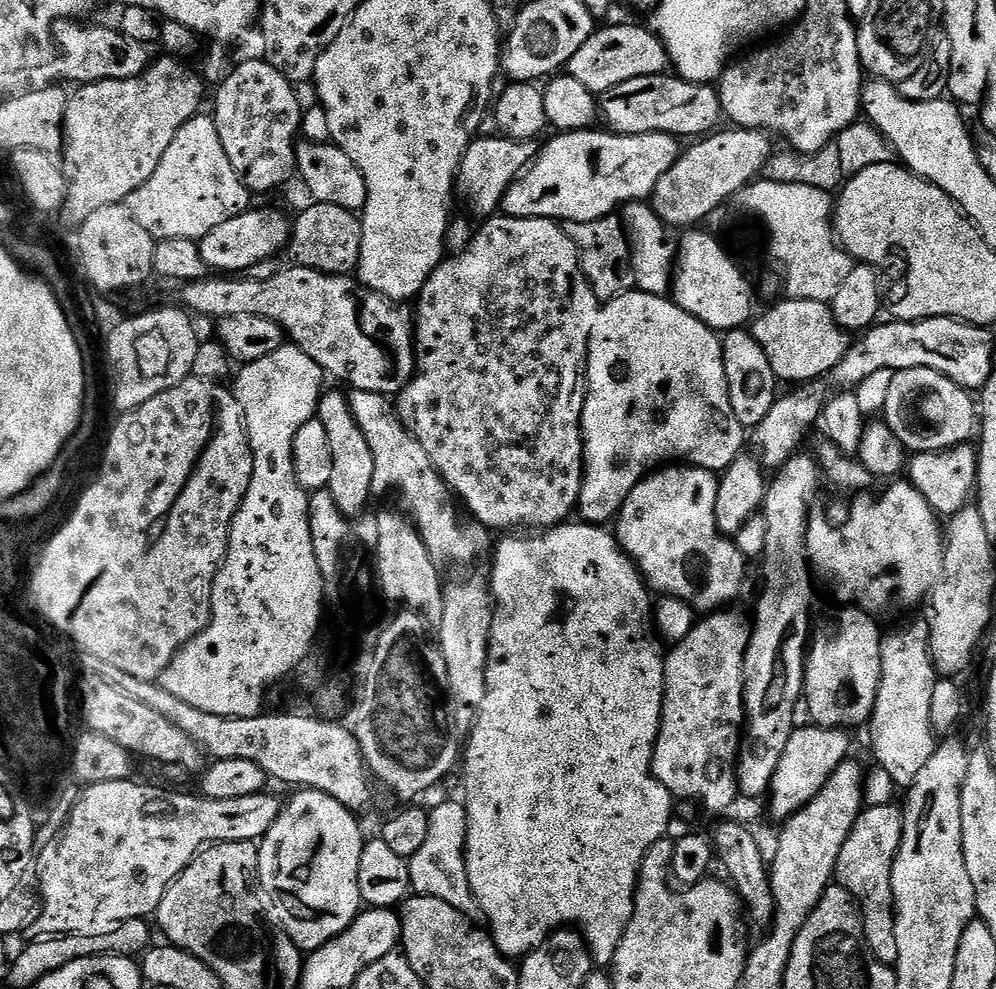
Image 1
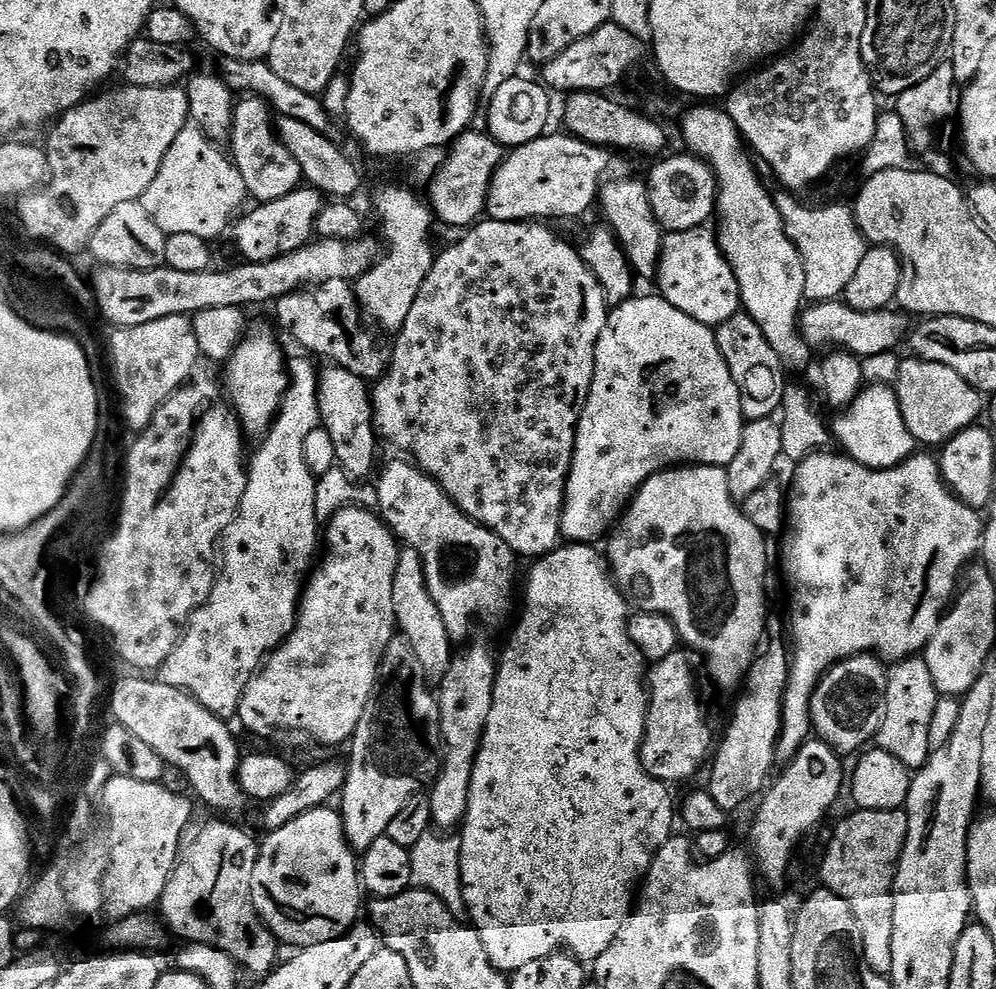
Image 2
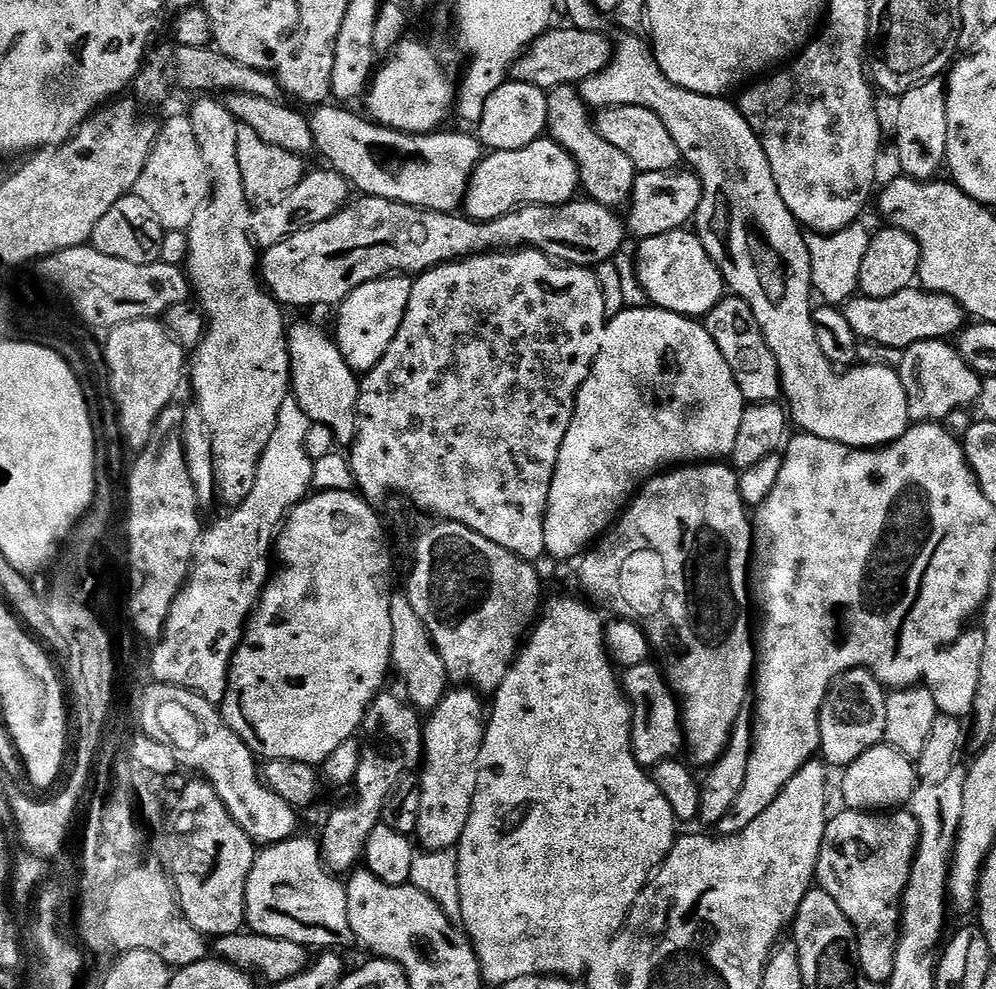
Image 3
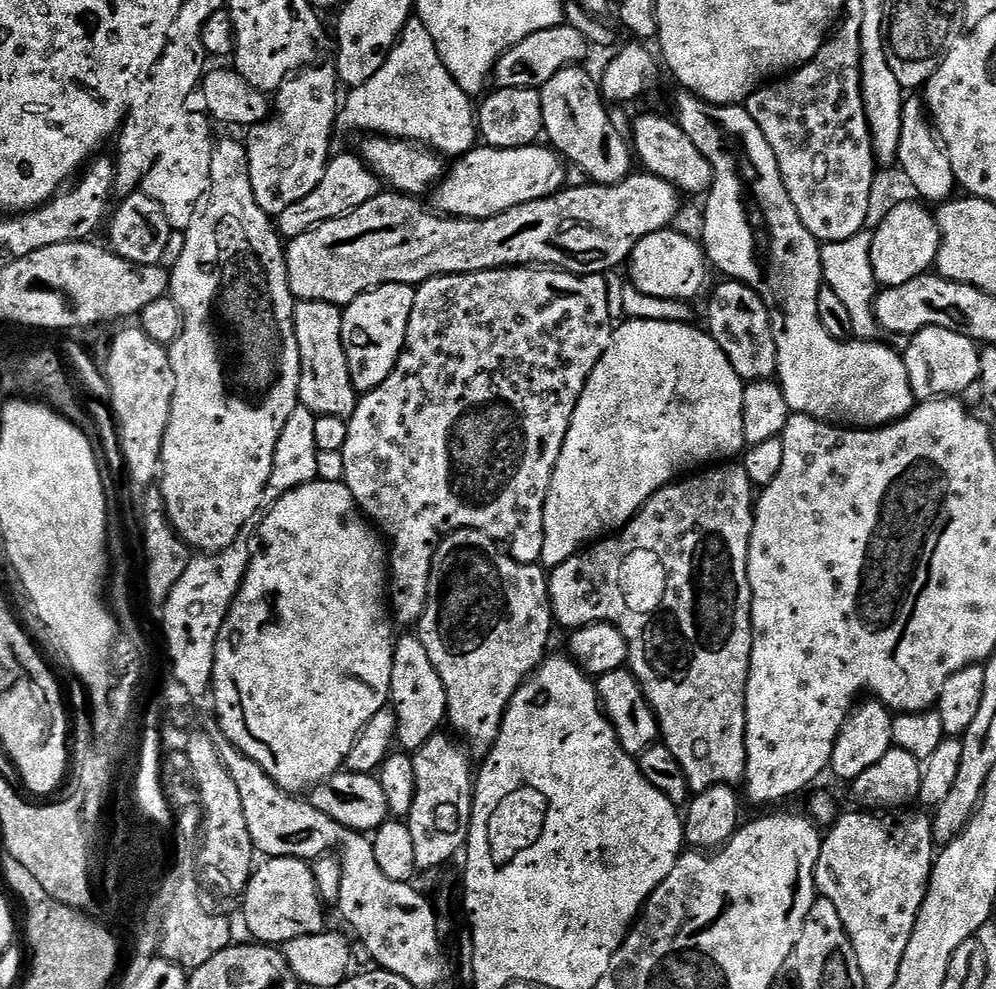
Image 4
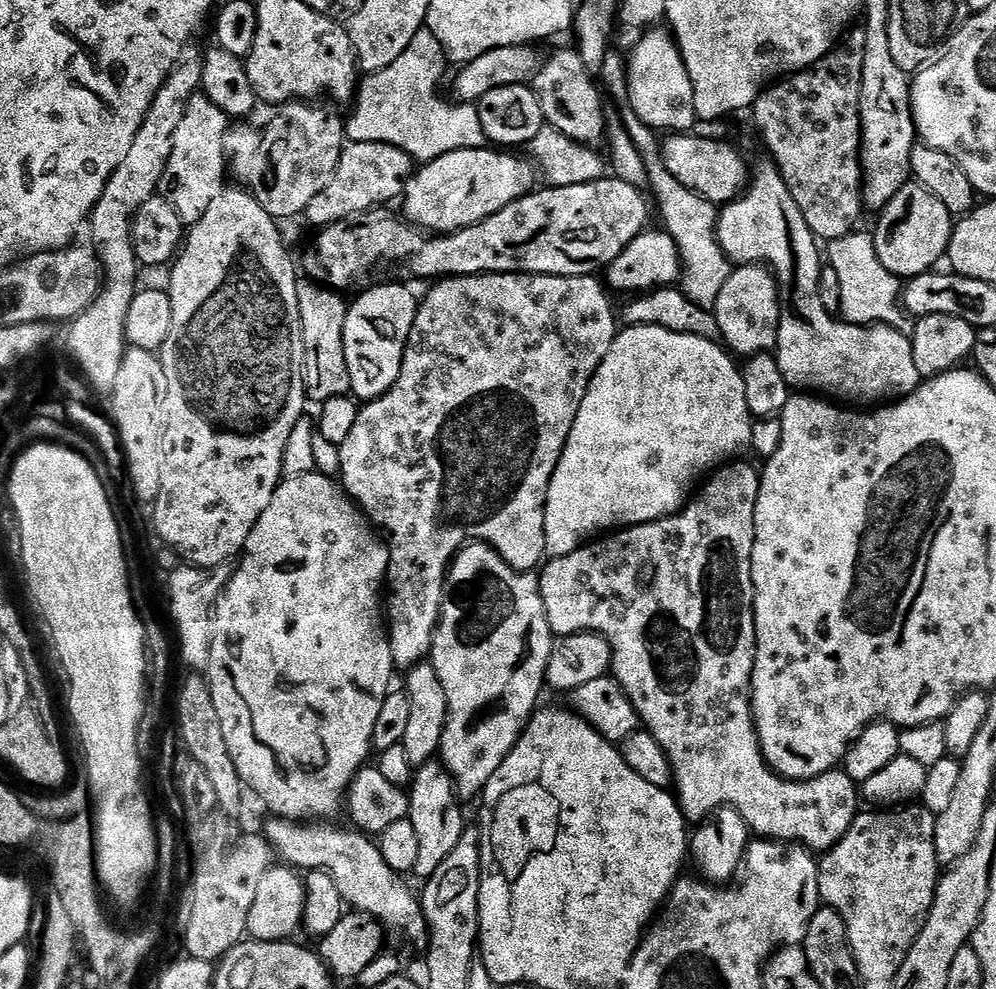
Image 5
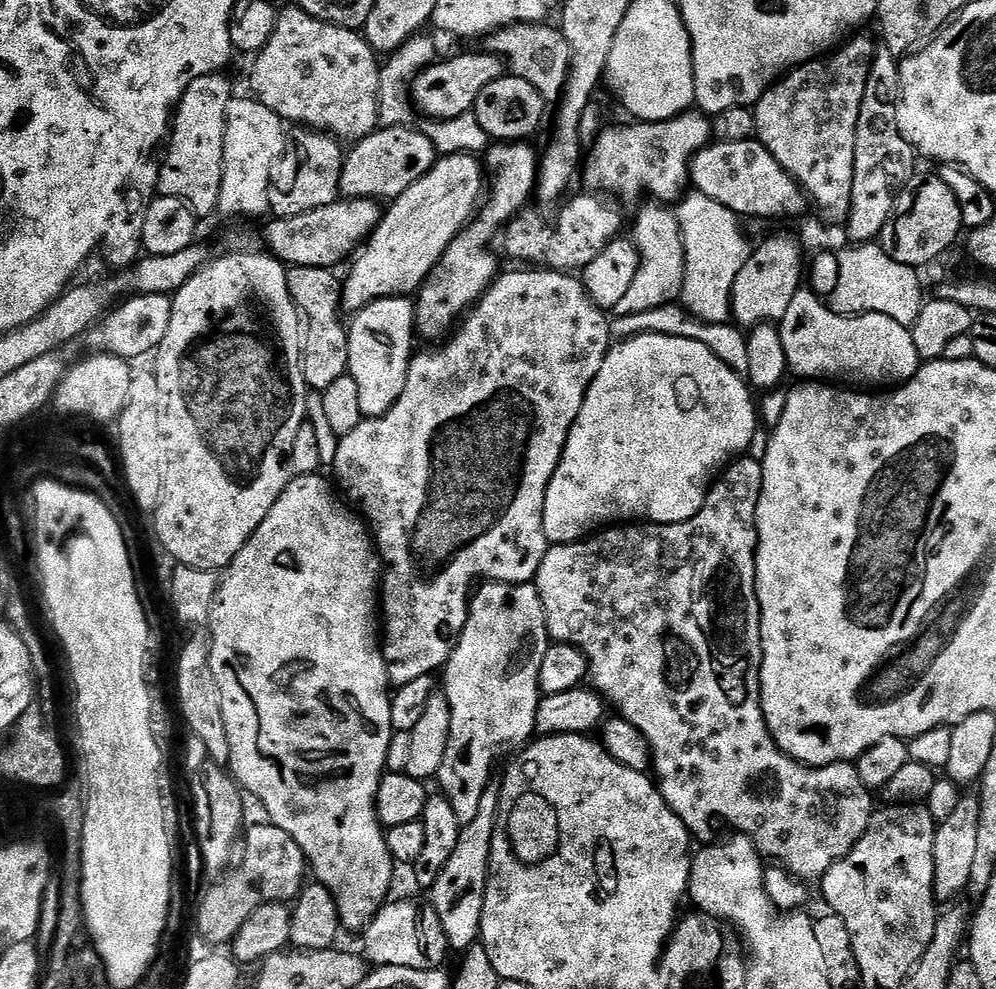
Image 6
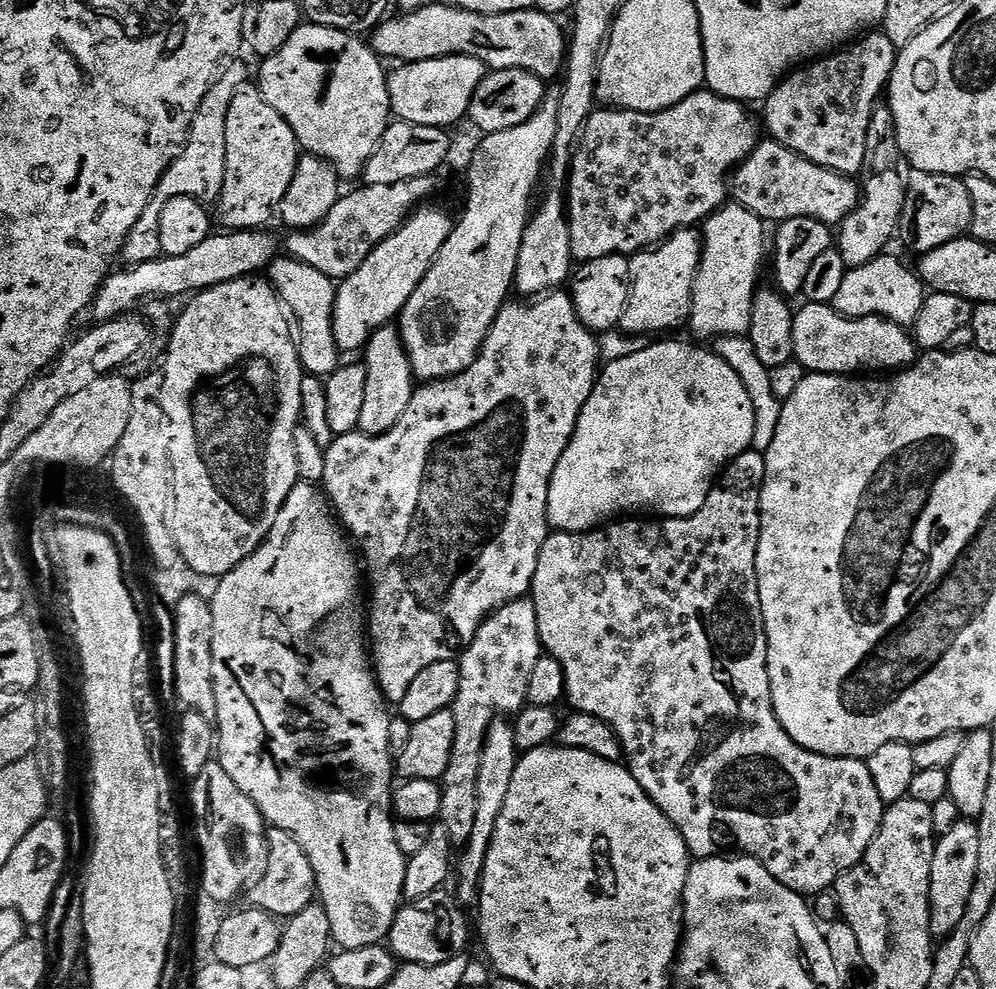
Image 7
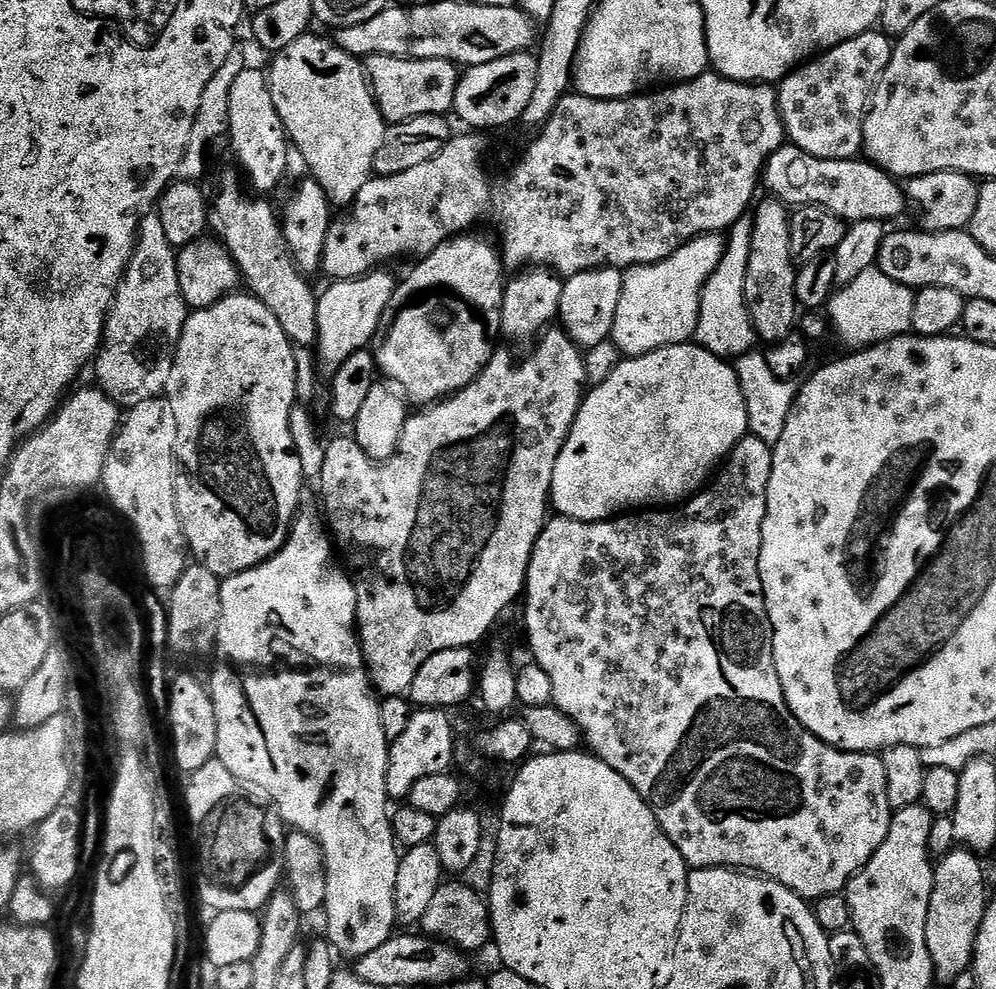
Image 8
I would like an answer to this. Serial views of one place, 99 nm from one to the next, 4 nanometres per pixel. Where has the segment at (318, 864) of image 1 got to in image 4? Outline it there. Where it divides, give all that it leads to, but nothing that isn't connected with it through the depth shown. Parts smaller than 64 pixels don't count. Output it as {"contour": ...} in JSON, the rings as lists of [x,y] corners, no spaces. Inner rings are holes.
{"contour":[[[274,856],[263,861],[264,865],[257,867],[248,879],[248,886],[242,893],[244,900],[244,924],[253,941],[273,946],[283,946],[291,939],[300,935],[316,935],[325,931],[324,911],[326,905],[318,894],[318,886],[314,882],[312,865],[307,860]]]}

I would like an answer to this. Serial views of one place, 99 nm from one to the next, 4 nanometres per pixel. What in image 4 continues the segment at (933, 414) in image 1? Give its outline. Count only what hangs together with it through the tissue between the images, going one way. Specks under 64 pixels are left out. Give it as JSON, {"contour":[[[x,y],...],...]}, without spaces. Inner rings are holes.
{"contour":[[[930,326],[917,332],[907,341],[908,349],[902,355],[906,362],[906,372],[910,374],[910,386],[917,401],[956,398],[980,378],[980,348],[977,341],[966,334],[946,330],[942,326]]]}

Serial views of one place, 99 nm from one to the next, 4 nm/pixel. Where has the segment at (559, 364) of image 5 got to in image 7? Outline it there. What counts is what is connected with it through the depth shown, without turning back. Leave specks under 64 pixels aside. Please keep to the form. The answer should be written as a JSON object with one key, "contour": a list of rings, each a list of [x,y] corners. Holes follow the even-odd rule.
{"contour":[[[557,290],[531,302],[520,302],[524,304],[512,303],[505,303],[498,318],[494,318],[476,361],[465,372],[460,372],[449,380],[421,383],[413,391],[410,406],[406,406],[402,418],[398,418],[389,432],[380,436],[368,436],[357,430],[335,437],[324,454],[326,470],[322,491],[328,497],[329,505],[334,509],[345,533],[354,541],[366,569],[367,587],[368,584],[372,587],[372,609],[367,609],[366,612],[370,660],[374,665],[376,683],[380,685],[385,701],[392,706],[399,706],[402,698],[406,698],[410,682],[414,682],[414,678],[418,678],[418,674],[422,674],[426,666],[434,666],[434,662],[443,660],[456,660],[462,646],[472,643],[476,632],[496,609],[512,600],[525,599],[531,593],[534,570],[538,570],[538,554],[550,535],[548,491],[552,475],[558,466],[558,458],[562,458],[574,434],[578,414],[582,414],[582,406],[586,406],[586,398],[590,398],[596,385],[600,346],[597,337],[578,318],[572,297],[567,291]]]}

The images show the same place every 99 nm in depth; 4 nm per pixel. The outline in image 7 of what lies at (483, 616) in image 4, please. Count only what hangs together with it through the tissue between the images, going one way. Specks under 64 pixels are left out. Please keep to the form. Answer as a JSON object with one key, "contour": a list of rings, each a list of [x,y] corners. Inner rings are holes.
{"contour":[[[525,598],[496,609],[459,657],[460,685],[450,709],[454,714],[454,750],[450,752],[450,766],[442,781],[442,810],[438,817],[453,846],[470,842],[474,831],[474,818],[478,815],[478,766],[482,766],[486,734],[501,714],[516,714],[525,707],[527,683],[541,655],[538,618],[531,599]]]}

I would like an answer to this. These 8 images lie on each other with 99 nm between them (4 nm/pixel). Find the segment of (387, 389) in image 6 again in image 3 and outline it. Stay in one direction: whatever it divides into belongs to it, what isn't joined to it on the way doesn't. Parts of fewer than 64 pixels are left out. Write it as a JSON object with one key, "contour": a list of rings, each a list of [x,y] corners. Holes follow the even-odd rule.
{"contour":[[[393,274],[358,286],[358,290],[351,292],[339,305],[340,330],[335,332],[334,339],[353,372],[371,371],[390,350],[390,344],[404,321],[411,293],[412,280],[404,274]]]}

